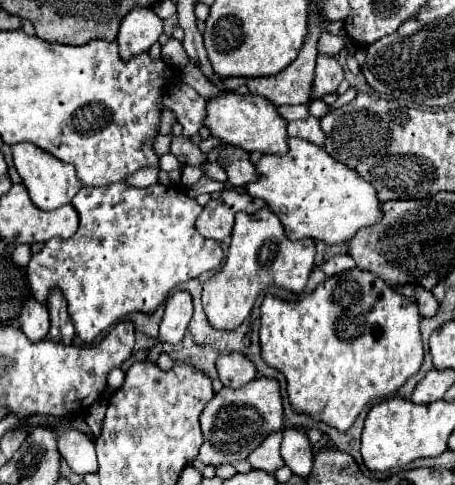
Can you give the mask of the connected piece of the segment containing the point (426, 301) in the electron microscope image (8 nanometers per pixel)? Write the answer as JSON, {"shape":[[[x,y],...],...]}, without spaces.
{"shape":[[[400,285],[398,289],[400,293],[404,293],[406,297],[412,297],[418,303],[422,317],[434,317],[438,313],[438,301],[432,291],[426,291],[420,285]]]}

